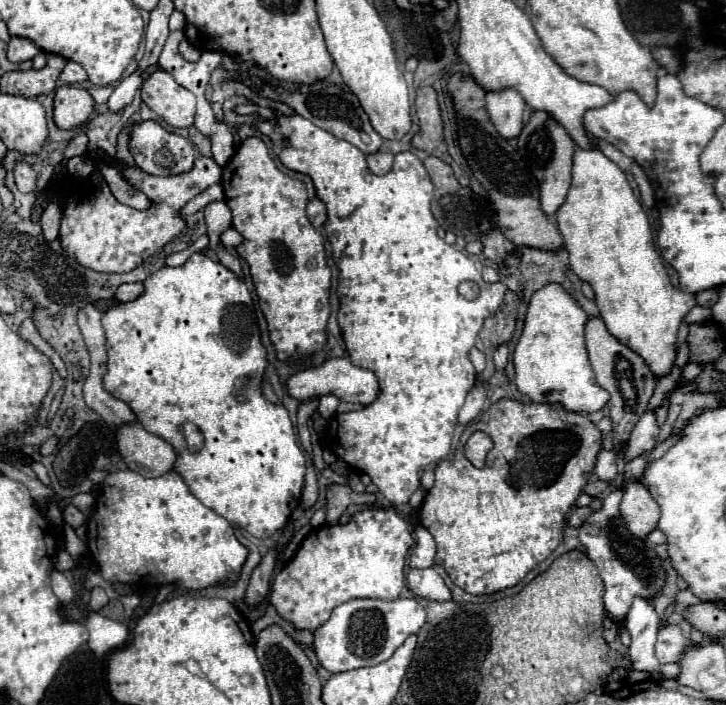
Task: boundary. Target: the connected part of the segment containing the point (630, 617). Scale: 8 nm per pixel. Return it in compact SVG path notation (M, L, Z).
M637 596L633 600L625 618L625 628L631 634L629 658L633 662L633 670L649 672L655 680L659 680L661 666L655 658L655 640L661 630L661 618L657 616L651 598Z

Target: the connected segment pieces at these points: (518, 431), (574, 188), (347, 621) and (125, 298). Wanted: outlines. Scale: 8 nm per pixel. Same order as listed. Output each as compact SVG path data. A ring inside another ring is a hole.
M478 376L475 384L481 382L487 396L479 412L479 415L483 414L477 422L471 422L465 428L455 448L455 456L437 464L435 486L427 492L419 518L437 542L435 562L447 570L453 584L471 594L483 596L519 584L527 572L539 566L563 540L565 516L587 484L587 476L593 472L597 454L601 452L601 432L585 414L561 410L561 404L521 404L504 398L505 390L492 388ZM477 430L485 432L493 440L493 448L489 450L483 468L473 468L473 464L463 456L467 438Z
M577 148L573 182L555 218L569 252L569 266L581 280L591 284L607 330L637 352L657 380L667 376L677 358L679 326L695 306L695 296L671 286L663 258L653 244L649 220L623 170L599 148Z
M353 598L339 604L331 618L313 630L313 646L319 664L335 672L347 672L363 666L375 666L387 658L405 642L407 636L417 634L425 622L425 610L415 598L379 600L379 598Z
M141 282L123 284L123 286L119 286L119 290L117 290L115 296L117 296L119 302L133 302L133 300L137 300L143 294L143 290L145 290L145 286Z

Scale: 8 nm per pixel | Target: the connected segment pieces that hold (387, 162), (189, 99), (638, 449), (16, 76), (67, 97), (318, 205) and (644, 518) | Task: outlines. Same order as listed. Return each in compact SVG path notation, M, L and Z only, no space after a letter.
M375 152L367 156L367 166L373 174L387 174L393 166L393 154L385 154L385 152Z
M153 70L147 76L147 80L143 82L143 86L141 86L141 98L167 124L171 124L175 128L187 128L187 126L193 124L193 118L195 118L195 96L189 90L185 90L183 86L179 86L169 72Z
M645 412L631 430L631 438L625 450L625 460L633 460L645 450L653 450L657 442L659 442L659 424L655 412Z
M51 54L45 68L41 70L15 70L5 72L1 76L1 92L19 94L25 98L37 98L41 94L49 94L55 90L55 82L63 72L67 60L63 56Z
M75 86L57 88L53 100L53 120L61 130L77 128L89 118L93 106L95 102L87 90Z
M319 198L309 200L309 204L307 204L307 218L309 218L309 222L315 228L321 228L323 222L327 220L327 208L325 208L325 204Z
M641 480L623 484L623 500L619 508L627 530L639 540L645 540L657 528L661 510Z

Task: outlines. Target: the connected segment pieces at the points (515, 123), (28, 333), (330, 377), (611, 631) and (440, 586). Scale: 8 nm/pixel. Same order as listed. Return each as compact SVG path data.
M515 90L487 92L487 112L503 138L517 138L523 130L525 102Z
M27 318L23 324L21 324L21 338L25 338L27 342L31 342L37 350L41 350L43 354L47 354L49 356L49 360L53 362L53 366L59 370L59 374L63 376L63 378L67 378L67 370L65 370L65 364L63 364L63 360L59 358L59 354L55 352L55 348L39 334L39 330L37 330L37 326L35 326L35 322L31 320L31 318Z
M331 358L325 360L319 368L309 368L303 372L297 372L295 376L289 378L289 394L297 400L309 400L315 396L323 396L323 394L335 394L337 398L345 400L345 402L355 402L355 404L371 404L377 400L381 388L377 382L377 376L361 366L355 366L349 358Z
M607 616L607 618L605 618L605 632L603 632L603 638L605 638L607 642L613 642L613 640L617 638L617 634L619 634L619 628L621 628L621 624L615 622L611 616Z
M427 568L427 570L409 570L407 586L419 598L427 598L427 600L451 600L451 590L445 586L443 578L433 568Z

